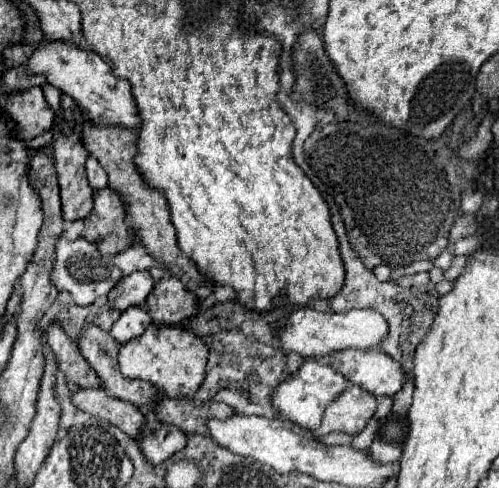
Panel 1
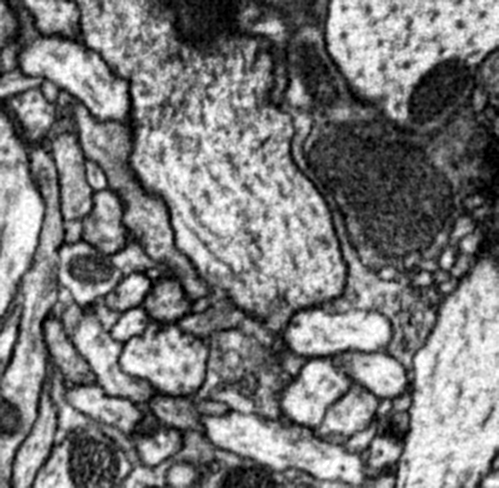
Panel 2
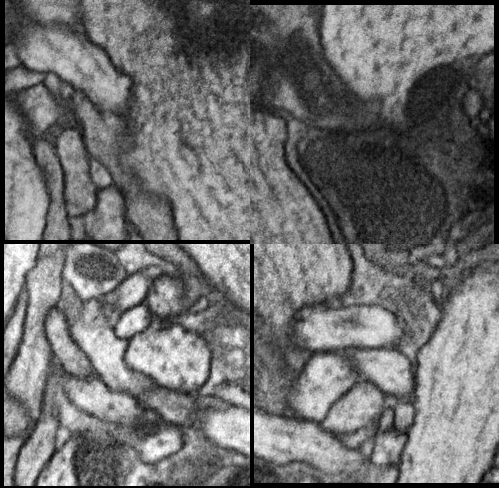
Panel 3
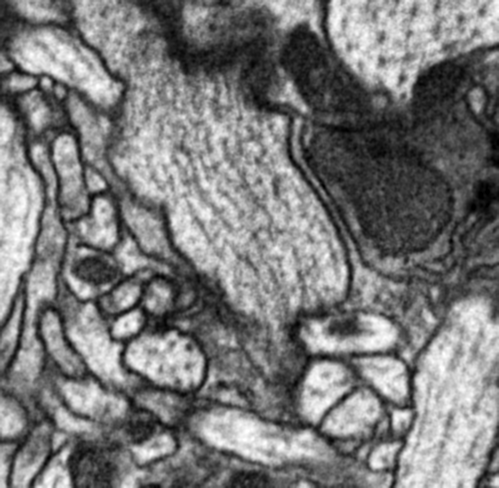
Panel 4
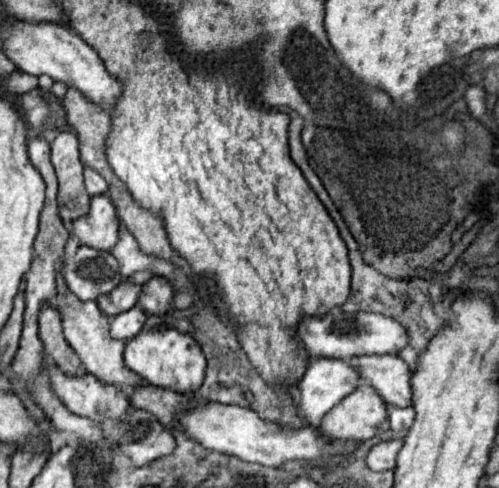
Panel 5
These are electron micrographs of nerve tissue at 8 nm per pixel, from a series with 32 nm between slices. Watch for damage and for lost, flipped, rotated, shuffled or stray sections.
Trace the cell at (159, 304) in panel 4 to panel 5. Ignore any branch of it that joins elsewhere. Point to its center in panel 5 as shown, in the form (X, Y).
(155, 296)

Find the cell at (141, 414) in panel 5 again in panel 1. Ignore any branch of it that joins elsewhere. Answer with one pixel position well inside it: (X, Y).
(158, 441)

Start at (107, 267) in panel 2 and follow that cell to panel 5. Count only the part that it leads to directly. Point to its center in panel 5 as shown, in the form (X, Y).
(92, 273)

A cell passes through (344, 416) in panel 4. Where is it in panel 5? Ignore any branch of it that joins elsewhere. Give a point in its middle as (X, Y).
(361, 416)

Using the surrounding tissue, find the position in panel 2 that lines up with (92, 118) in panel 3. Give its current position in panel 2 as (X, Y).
(87, 122)

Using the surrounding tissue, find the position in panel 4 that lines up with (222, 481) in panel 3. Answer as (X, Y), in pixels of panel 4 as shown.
(218, 484)

